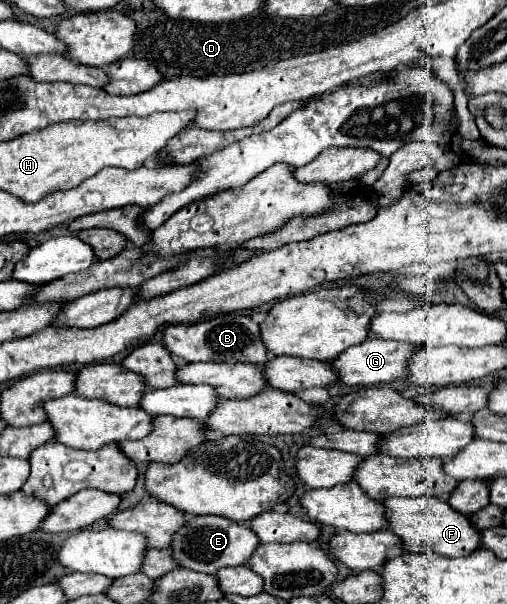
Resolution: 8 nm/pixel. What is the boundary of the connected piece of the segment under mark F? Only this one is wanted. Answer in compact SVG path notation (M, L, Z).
M437 496L419 498L387 498L389 530L403 540L403 548L409 552L435 552L439 556L469 556L481 548L481 532L469 522L469 516L457 514L447 500Z

